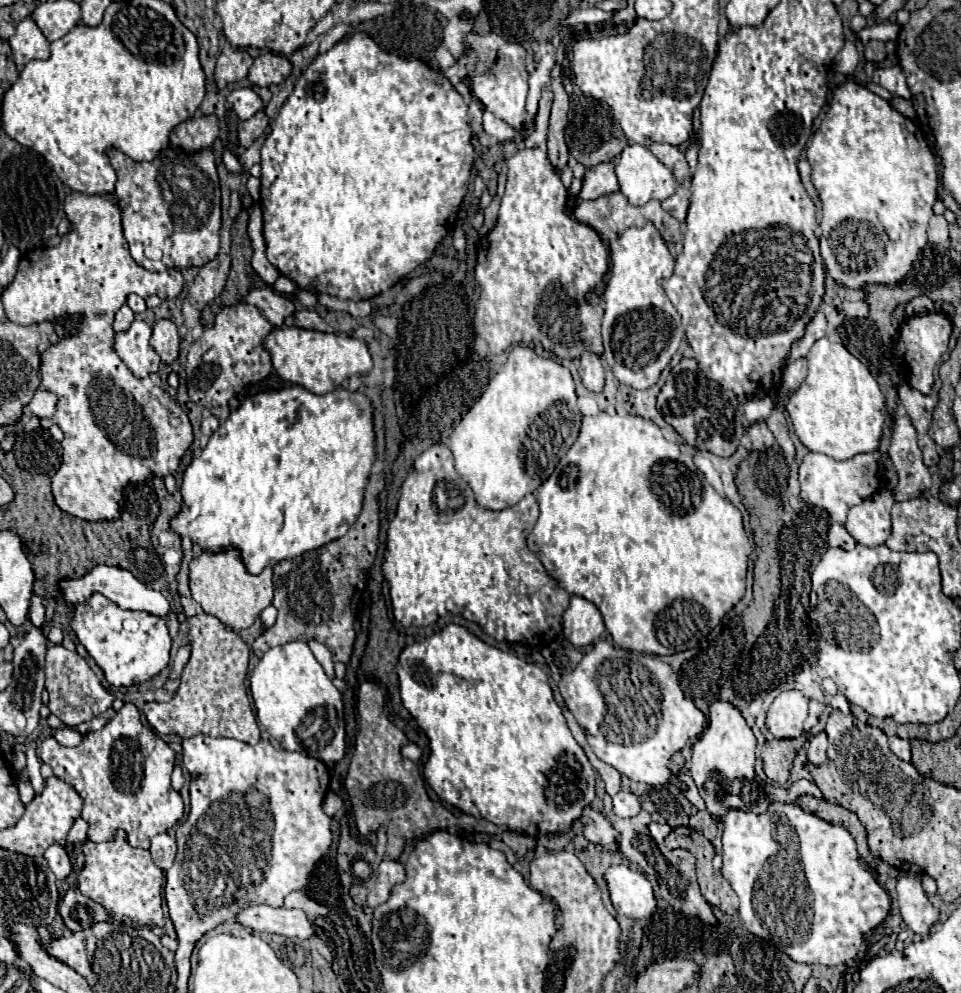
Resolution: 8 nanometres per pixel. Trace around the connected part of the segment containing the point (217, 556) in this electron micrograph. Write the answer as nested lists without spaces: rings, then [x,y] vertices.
[[[226,548],[214,554],[202,552],[190,562],[190,590],[192,598],[206,614],[214,614],[232,630],[248,628],[260,612],[272,604],[272,568],[264,568],[260,576],[254,576],[248,572],[236,548]]]

